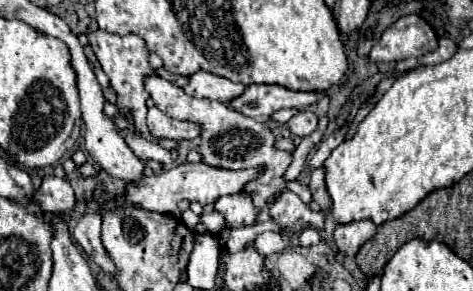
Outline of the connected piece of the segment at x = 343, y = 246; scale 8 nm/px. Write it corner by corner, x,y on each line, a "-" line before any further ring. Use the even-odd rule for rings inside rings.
363,219
363,221
351,221
351,223
337,225
333,231
333,237
335,237
337,249
343,255
353,257
359,251
359,247
375,235
375,231
377,231
377,225
371,219

